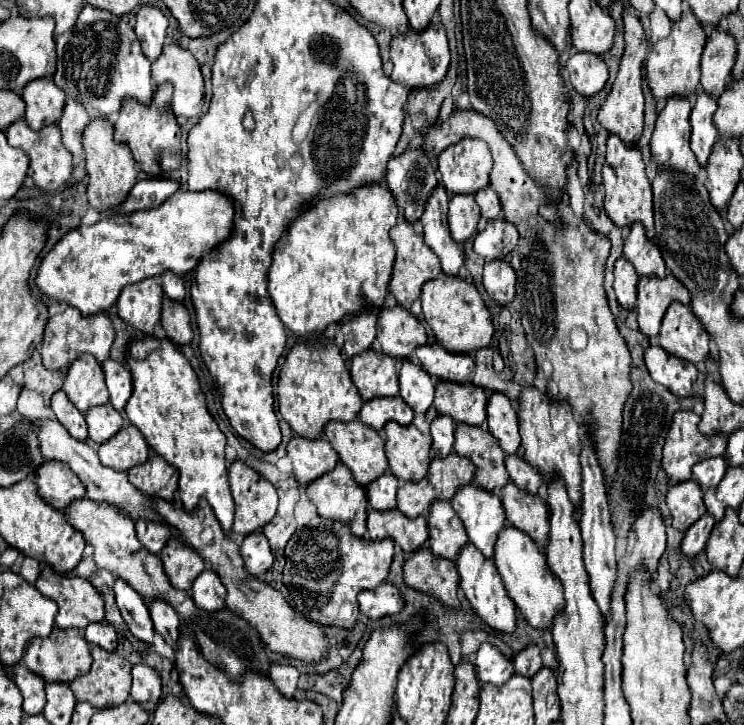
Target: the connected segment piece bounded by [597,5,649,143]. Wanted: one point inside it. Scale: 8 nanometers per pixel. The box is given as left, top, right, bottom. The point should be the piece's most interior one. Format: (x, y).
(622, 113)

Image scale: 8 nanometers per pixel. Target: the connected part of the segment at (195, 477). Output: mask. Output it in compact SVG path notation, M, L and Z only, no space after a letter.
M153 335L135 337L129 343L129 357L127 367L133 375L133 395L129 403L125 405L127 419L131 425L135 425L147 439L149 447L159 453L163 459L167 459L171 465L179 469L179 499L185 509L193 509L199 503L199 497L205 497L215 517L219 519L225 533L229 533L233 523L233 497L231 487L227 481L227 465L225 465L225 435L217 427L215 419L209 415L205 405L205 395L199 387L199 379L187 361L187 357L179 351L179 347L171 339L157 339Z

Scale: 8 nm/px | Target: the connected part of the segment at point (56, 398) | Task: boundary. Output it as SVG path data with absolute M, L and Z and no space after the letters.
M57 391L51 397L51 409L55 411L55 417L65 425L65 429L79 441L87 441L89 431L87 431L87 421L85 415L73 407L73 403L69 401L69 397L65 395L65 391Z

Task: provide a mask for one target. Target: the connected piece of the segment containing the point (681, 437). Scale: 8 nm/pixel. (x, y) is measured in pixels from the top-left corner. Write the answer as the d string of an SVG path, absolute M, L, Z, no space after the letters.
M677 411L677 415L673 415L673 423L669 427L667 439L665 439L665 447L663 447L663 471L667 473L667 477L673 483L681 483L691 479L691 467L695 463L699 463L701 459L709 459L709 457L717 457L725 453L725 435L701 435L701 431L697 429L699 423L699 415L693 411Z

